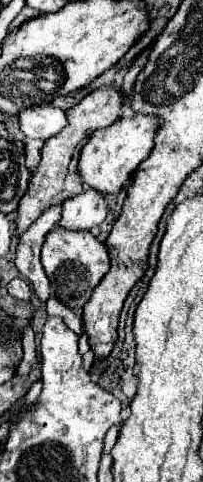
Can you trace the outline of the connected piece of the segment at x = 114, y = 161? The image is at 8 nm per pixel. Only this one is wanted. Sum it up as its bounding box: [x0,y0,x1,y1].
[79,113,157,195]

